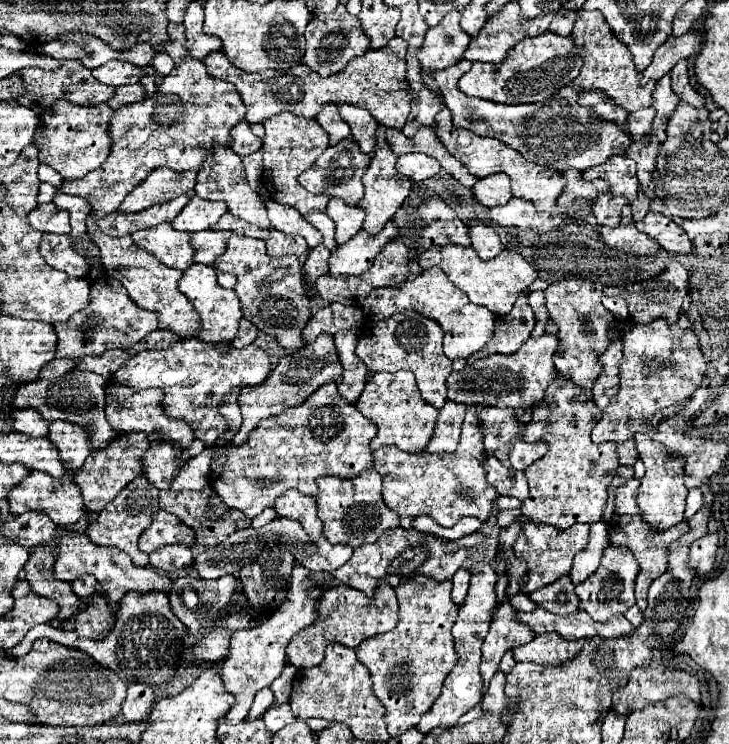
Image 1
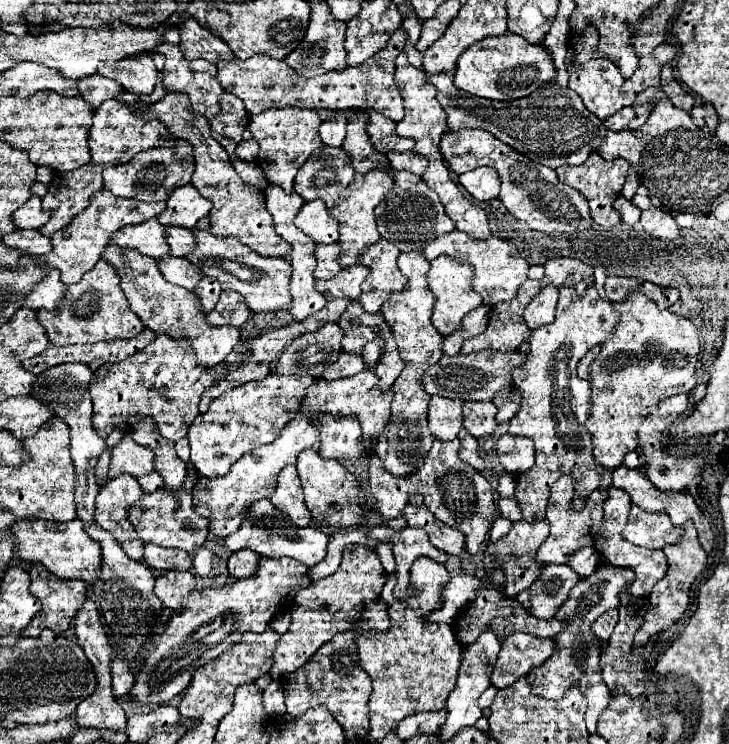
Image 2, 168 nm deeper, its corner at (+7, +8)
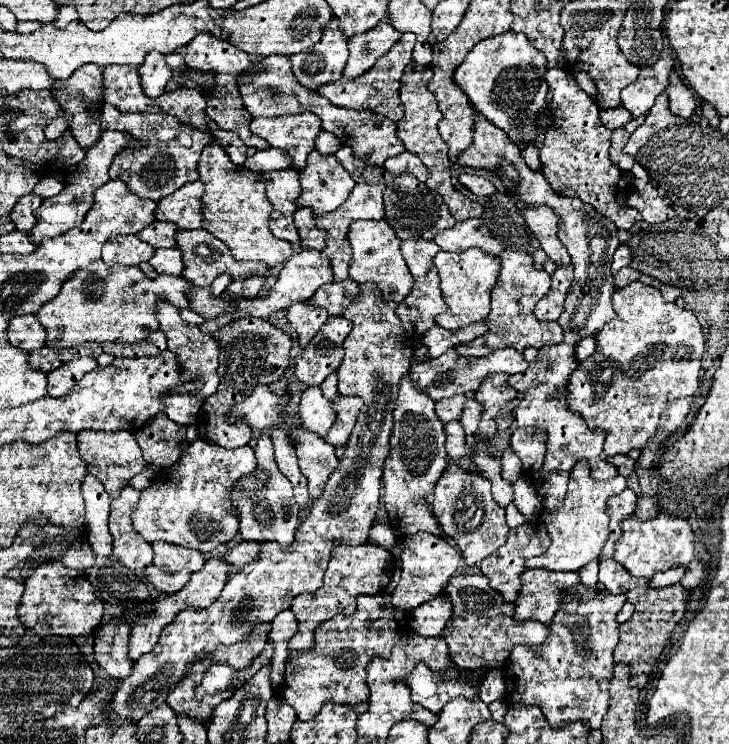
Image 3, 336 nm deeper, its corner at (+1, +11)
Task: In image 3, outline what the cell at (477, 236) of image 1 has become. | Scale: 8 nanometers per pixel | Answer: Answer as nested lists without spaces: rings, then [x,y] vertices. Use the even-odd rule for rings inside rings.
[[[414,60],[406,66],[404,76],[400,80],[400,100],[404,104],[404,118],[398,122],[398,138],[404,142],[408,152],[418,154],[418,158],[424,162],[424,166],[428,168],[428,180],[426,184],[442,194],[444,202],[448,204],[452,216],[460,222],[466,218],[480,218],[484,214],[484,206],[478,202],[472,202],[468,196],[464,196],[462,192],[458,192],[452,186],[450,180],[450,158],[448,158],[448,144],[444,144],[440,132],[438,132],[438,122],[442,120],[442,112],[438,108],[438,100],[436,96],[428,90],[428,82],[432,80],[432,70],[428,66],[420,66]]]

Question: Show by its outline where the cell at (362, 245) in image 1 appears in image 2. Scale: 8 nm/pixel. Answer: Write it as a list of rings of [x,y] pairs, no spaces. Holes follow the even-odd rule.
[[[338,243],[316,245],[316,249],[314,249],[314,257],[316,257],[314,279],[332,279],[334,275],[340,273],[342,267],[338,265],[338,253],[340,253]]]

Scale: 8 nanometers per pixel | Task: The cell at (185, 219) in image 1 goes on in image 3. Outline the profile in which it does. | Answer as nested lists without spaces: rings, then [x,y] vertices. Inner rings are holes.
[[[200,180],[184,184],[182,188],[158,202],[156,220],[174,222],[182,230],[202,228],[202,194],[204,184]]]

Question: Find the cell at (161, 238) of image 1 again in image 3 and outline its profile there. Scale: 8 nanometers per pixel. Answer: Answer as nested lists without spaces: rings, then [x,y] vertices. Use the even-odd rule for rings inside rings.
[[[114,236],[102,248],[102,260],[106,264],[126,264],[138,266],[144,260],[150,260],[154,254],[154,246],[142,242],[138,236]]]

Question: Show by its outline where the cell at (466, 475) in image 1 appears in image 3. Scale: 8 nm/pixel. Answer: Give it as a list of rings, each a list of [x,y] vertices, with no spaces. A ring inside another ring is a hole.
[[[452,460],[448,462],[442,478],[436,482],[432,510],[440,522],[442,532],[452,538],[462,550],[466,566],[480,564],[488,554],[500,548],[510,530],[504,520],[504,508],[498,506],[492,498],[490,480],[472,470],[460,468]]]

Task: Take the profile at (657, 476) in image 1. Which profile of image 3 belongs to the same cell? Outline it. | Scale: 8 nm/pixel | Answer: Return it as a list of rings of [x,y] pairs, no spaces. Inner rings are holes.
[[[636,514],[622,520],[622,538],[616,542],[614,558],[628,568],[632,576],[652,576],[676,564],[686,566],[694,558],[694,532],[682,518],[658,514],[650,520],[640,520]]]

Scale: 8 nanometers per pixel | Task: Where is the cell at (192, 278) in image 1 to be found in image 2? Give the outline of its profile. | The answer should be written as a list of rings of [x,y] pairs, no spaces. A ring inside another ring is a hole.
[[[166,255],[166,259],[156,259],[156,263],[158,263],[158,269],[162,271],[162,275],[166,277],[166,281],[180,285],[188,291],[194,291],[202,279],[202,273],[198,271],[198,267],[192,265],[186,257]]]

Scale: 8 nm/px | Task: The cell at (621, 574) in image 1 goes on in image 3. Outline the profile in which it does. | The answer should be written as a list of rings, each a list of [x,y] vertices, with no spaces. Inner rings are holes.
[[[578,584],[568,592],[564,608],[556,612],[550,624],[550,636],[540,646],[516,646],[506,662],[506,690],[510,702],[524,702],[542,708],[550,726],[560,726],[566,720],[582,720],[592,728],[600,728],[600,722],[608,710],[608,682],[614,674],[614,648],[618,644],[618,622],[616,612],[626,602],[624,594],[612,594],[602,584],[596,588],[586,588]]]

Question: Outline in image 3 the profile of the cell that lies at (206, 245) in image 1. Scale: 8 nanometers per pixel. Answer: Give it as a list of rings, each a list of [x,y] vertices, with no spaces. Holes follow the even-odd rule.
[[[152,222],[148,228],[144,228],[142,232],[138,232],[136,236],[148,244],[152,244],[154,248],[172,248],[176,246],[176,224],[168,224],[168,222]]]

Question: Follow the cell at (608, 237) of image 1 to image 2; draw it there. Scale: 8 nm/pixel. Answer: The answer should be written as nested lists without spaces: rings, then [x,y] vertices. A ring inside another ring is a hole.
[[[618,197],[614,201],[614,209],[622,215],[622,223],[626,223],[626,225],[636,225],[640,219],[638,207],[632,201],[628,201],[626,197]]]

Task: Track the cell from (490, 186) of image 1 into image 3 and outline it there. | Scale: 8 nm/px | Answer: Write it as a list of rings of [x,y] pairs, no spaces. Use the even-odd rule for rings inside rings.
[[[460,174],[460,182],[470,188],[476,196],[492,196],[496,194],[496,186],[484,178],[484,176],[476,176],[476,174]]]

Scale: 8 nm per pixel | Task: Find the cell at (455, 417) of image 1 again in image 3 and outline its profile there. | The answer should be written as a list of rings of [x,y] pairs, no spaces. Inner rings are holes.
[[[452,396],[436,402],[436,416],[442,420],[442,424],[448,424],[452,420],[460,420],[460,414],[464,410],[466,396]]]

